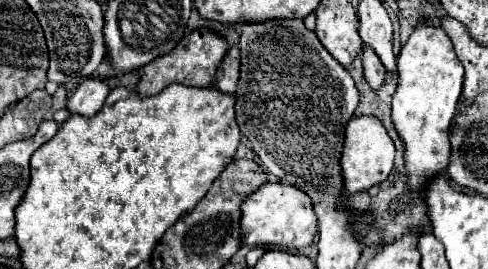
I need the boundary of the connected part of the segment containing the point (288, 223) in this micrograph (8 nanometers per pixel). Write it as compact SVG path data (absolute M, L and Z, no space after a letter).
M268 183L262 185L256 193L252 193L242 203L242 241L246 245L272 245L278 249L298 251L308 247L316 235L316 215L312 211L312 199L306 197L304 191L282 185L282 183Z

